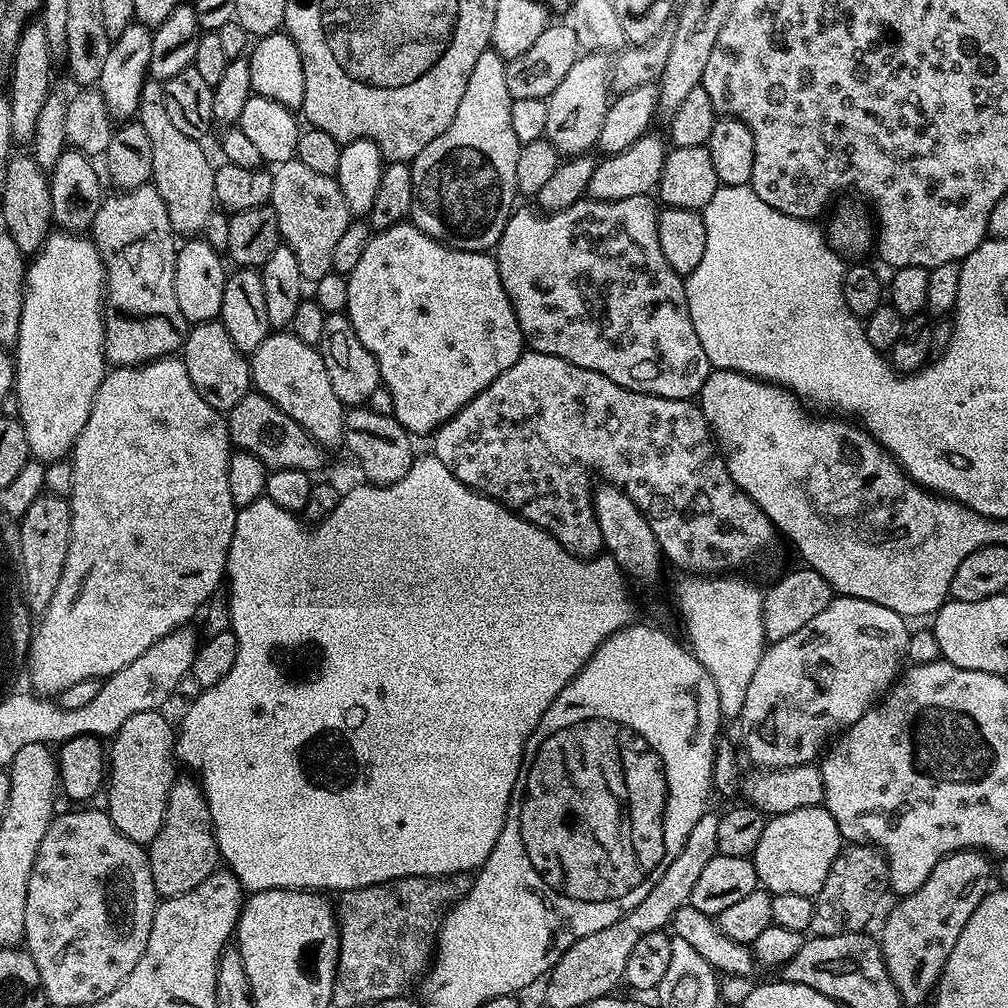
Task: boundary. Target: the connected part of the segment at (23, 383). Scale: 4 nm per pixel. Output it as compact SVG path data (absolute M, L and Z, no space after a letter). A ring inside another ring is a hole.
M57 231L27 261L21 328L14 345L14 389L31 459L65 459L90 418L96 391L106 375L105 291L104 264L87 235Z

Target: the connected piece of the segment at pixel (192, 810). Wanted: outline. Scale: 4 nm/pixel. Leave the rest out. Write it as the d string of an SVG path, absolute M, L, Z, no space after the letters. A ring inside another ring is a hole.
M177 778L172 781L162 830L158 830L158 834L146 848L150 874L154 878L156 895L160 898L181 896L194 890L194 886L206 882L206 878L210 878L210 874L217 871L221 863L208 803L197 781L193 780Z

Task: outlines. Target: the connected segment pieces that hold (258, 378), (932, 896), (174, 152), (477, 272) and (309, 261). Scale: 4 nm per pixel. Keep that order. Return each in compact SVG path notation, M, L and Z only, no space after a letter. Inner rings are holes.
M291 330L273 331L265 340L250 353L250 371L255 391L265 396L270 402L279 404L284 412L298 426L302 426L325 449L332 450L344 439L344 414L346 406L334 394L334 386L330 386L330 374L326 374L326 362L322 362L319 347L302 342Z
M979 850L950 854L930 870L930 878L914 894L897 899L897 904L889 910L878 939L886 970L905 1005L920 1004L933 995L950 950L954 950L962 929L970 922L970 914L978 910L982 898L990 891L988 883L994 880L991 862Z
M148 78L141 86L140 102L135 115L138 123L146 130L150 140L150 154L153 155L150 183L158 190L166 206L166 214L172 223L173 232L184 238L192 238L203 233L206 218L214 211L214 164L208 161L203 152L201 141L186 138L170 122L170 113L166 111L164 85L161 81Z
M401 222L373 234L366 246L366 251L362 253L358 266L354 266L354 270L347 273L346 279L348 282L348 307L346 309L348 321L354 326L354 334L358 334L358 342L362 342L362 346L366 346L370 354L374 354L383 387L388 388L394 397L392 415L410 434L435 433L436 429L442 427L450 417L458 414L458 410L462 410L466 402L470 402L479 392L486 390L486 386L490 386L490 382L494 382L498 374L510 370L510 366L514 366L514 362L518 362L518 358L526 350L524 335L518 326L518 318L514 314L514 306L498 274L496 257L488 252L467 252L457 248L447 248L445 244L440 244L434 238L422 234L422 230L418 230L411 222Z
M295 158L275 165L272 172L270 206L278 218L280 239L294 250L298 270L305 282L315 282L332 271L334 246L350 223L350 213L340 184L326 174L317 174L310 166L302 166Z

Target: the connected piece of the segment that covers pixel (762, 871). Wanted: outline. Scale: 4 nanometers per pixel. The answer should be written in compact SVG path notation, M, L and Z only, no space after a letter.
M799 808L781 816L772 816L750 859L756 867L756 879L767 891L775 894L802 894L815 898L830 874L830 866L842 847L838 822L827 808Z

